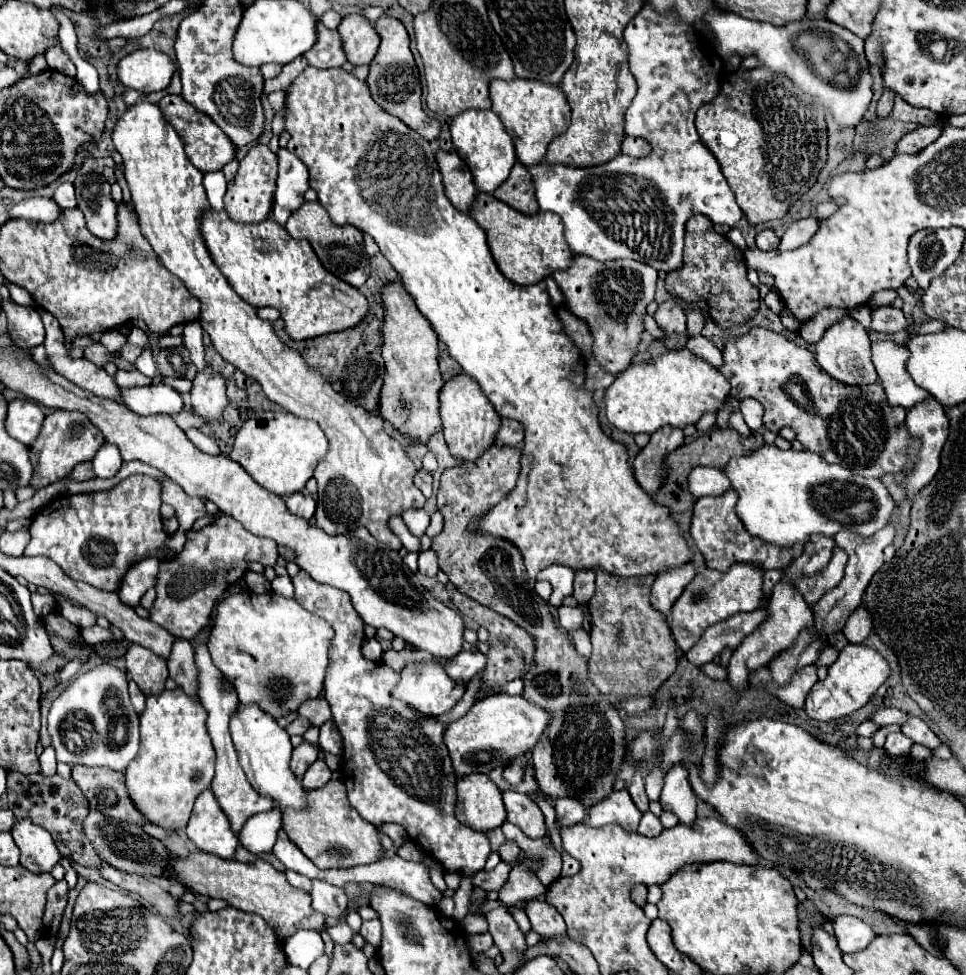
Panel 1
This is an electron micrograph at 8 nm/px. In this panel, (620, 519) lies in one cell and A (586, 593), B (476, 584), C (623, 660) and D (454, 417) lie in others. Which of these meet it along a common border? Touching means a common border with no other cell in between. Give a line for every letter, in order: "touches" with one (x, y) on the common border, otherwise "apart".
A: touches (584, 568)
B: touches (496, 505)
C: touches (624, 577)
D: touches (483, 392)

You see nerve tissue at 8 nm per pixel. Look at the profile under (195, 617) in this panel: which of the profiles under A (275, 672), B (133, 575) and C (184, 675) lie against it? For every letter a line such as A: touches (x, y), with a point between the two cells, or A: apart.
A: touches (214, 606)
B: touches (158, 573)
C: touches (182, 637)

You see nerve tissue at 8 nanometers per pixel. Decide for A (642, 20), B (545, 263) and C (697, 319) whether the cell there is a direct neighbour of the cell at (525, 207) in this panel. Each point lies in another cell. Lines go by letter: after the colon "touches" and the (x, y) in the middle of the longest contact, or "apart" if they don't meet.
A: touches (534, 188)
B: touches (512, 207)
C: apart

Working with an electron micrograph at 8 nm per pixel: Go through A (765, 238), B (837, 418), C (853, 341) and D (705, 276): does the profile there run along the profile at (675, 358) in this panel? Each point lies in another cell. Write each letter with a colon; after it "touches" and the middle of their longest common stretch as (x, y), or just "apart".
A: apart
B: touches (727, 380)
C: apart
D: apart

